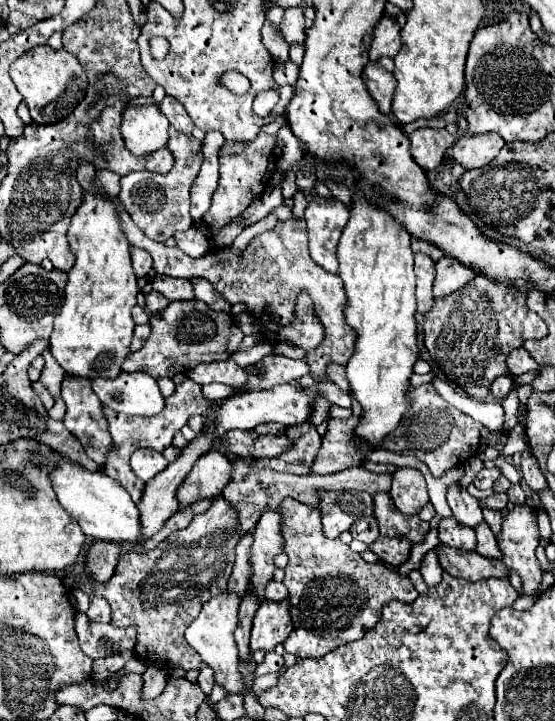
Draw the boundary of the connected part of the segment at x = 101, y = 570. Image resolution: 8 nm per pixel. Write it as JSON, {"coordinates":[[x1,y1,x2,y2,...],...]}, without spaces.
{"coordinates":[[95,541,87,557,87,575,99,579,99,583,107,581,115,571,117,559,119,559,119,547,115,547,115,543]]}

